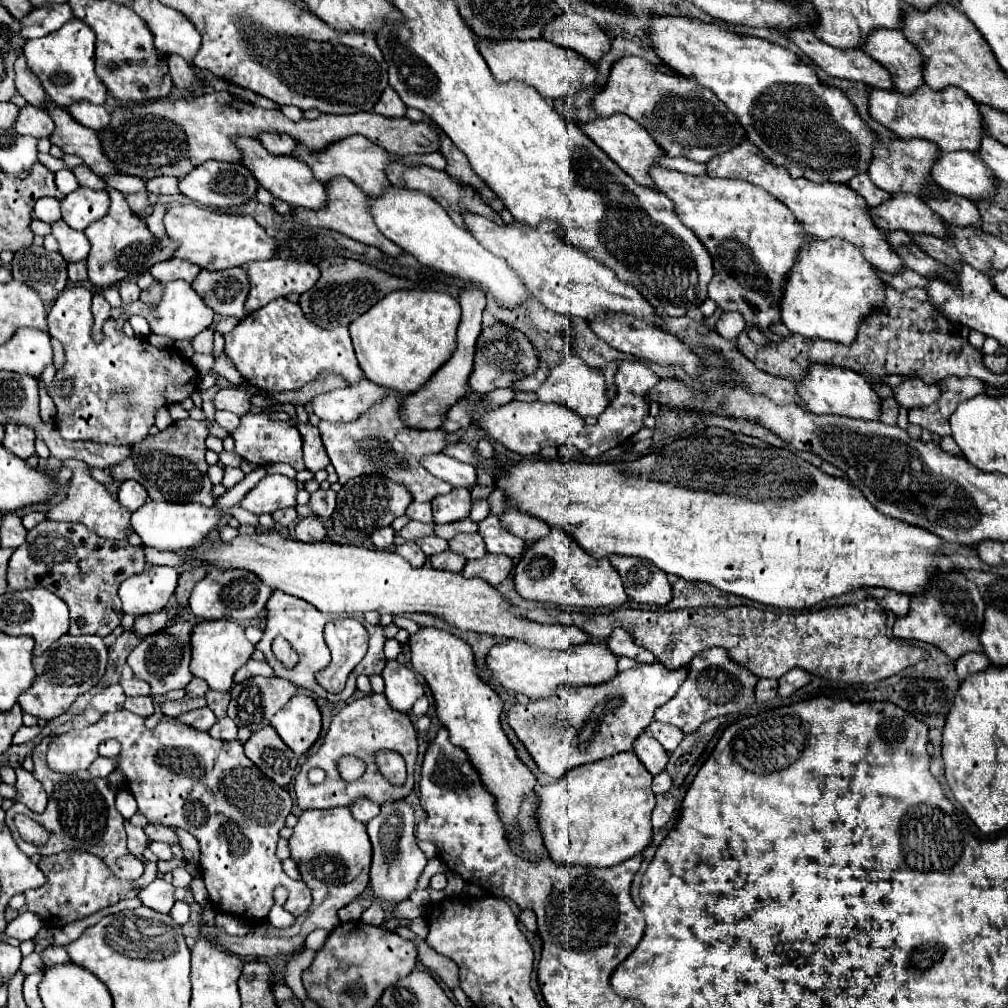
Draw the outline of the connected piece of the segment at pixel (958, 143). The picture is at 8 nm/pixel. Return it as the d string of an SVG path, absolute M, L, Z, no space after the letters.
M925 84L909 96L903 96L897 90L871 90L869 110L877 122L881 122L903 140L931 140L943 152L977 152L981 148L981 140L985 138L985 134L989 134L977 102L959 88L945 88L941 92L935 92Z

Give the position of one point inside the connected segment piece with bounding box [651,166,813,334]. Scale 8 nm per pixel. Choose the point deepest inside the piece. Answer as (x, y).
(754, 240)

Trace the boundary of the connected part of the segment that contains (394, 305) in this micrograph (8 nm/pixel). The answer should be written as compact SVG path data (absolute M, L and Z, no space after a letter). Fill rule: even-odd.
M401 290L401 292L391 292L381 300L381 304L375 304L365 312L365 316L359 316L351 326L351 340L355 346L357 362L365 374L367 380L375 382L377 386L383 386L391 392L397 394L413 394L427 380L449 360L449 356L455 352L455 332L461 320L461 308L455 298L443 292L431 292L431 290Z

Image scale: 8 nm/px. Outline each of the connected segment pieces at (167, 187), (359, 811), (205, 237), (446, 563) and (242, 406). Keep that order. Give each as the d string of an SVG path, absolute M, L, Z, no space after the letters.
M161 176L161 178L151 178L147 182L147 190L151 194L157 194L157 196L169 196L169 194L179 194L179 188L177 188L177 178L167 178L167 176Z
M357 800L353 806L351 806L351 814L355 820L367 824L371 818L375 818L379 814L379 806L373 804L371 800Z
M179 204L165 212L163 224L167 236L179 244L173 258L187 260L207 272L243 266L253 260L269 260L275 254L275 240L251 216L221 214L197 204Z
M451 550L435 554L429 560L431 560L433 568L437 568L437 570L449 570L449 572L461 572L463 566L465 566L465 562L467 562L461 554L455 554Z
M237 386L219 390L219 392L213 396L213 406L215 406L217 410L229 410L229 412L233 412L233 414L237 414L237 416L245 416L245 414L249 412L249 408L251 408L249 396L247 396L243 390L239 390Z

